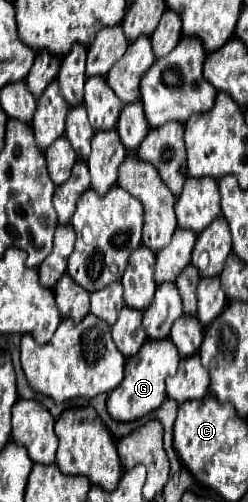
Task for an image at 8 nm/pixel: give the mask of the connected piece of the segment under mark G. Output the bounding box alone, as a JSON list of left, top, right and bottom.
[107,339,179,421]

